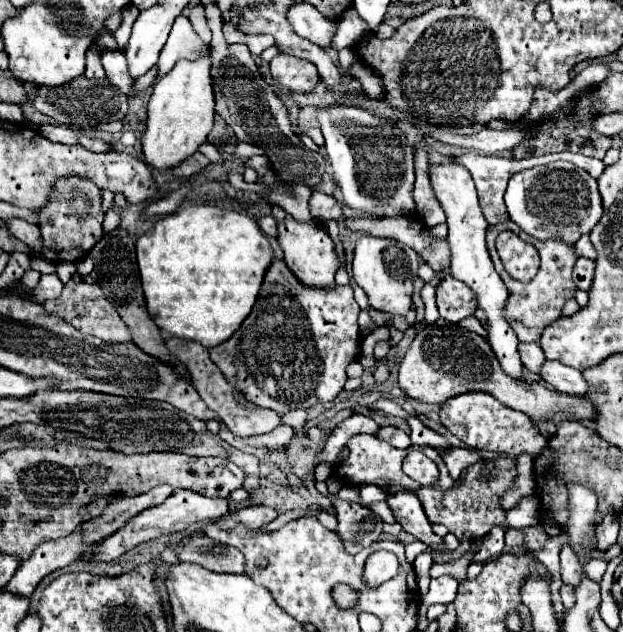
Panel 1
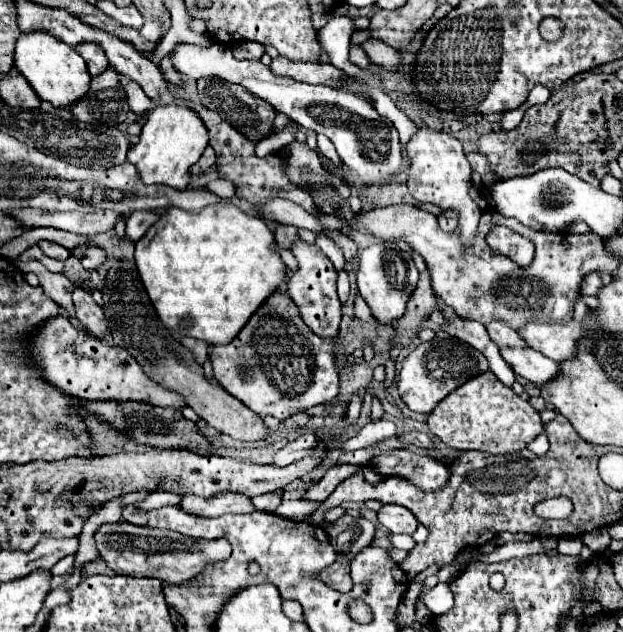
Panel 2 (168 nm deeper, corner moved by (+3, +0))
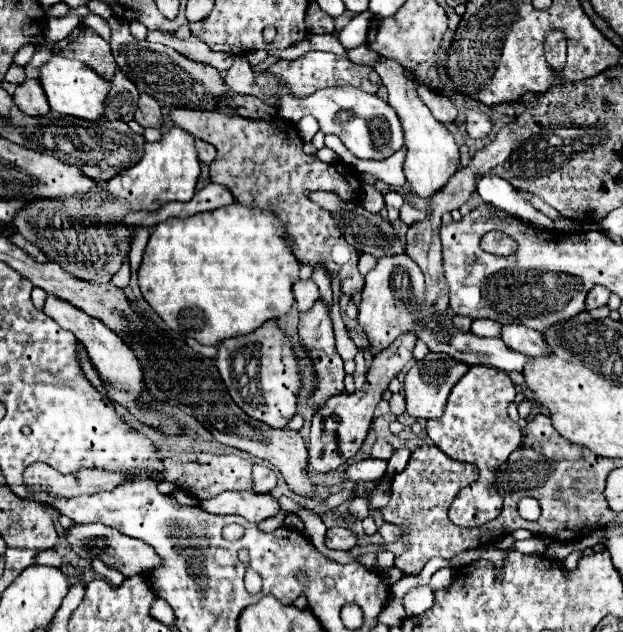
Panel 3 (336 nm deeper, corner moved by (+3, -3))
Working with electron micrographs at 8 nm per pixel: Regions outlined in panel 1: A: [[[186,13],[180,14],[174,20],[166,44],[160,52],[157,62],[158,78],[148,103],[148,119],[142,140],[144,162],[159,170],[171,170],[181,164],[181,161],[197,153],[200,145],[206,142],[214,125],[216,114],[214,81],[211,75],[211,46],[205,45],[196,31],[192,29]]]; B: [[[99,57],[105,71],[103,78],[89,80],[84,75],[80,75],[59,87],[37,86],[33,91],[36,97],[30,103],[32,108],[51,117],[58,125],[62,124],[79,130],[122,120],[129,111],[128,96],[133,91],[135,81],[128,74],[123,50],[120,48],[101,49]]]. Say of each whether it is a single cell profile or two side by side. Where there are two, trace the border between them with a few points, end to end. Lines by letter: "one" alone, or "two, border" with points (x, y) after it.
A: two, border (204, 44), (195, 57), (190, 59), (181, 58), (165, 74), (159, 77)
B: two, border (105, 75), (111, 83), (127, 96)

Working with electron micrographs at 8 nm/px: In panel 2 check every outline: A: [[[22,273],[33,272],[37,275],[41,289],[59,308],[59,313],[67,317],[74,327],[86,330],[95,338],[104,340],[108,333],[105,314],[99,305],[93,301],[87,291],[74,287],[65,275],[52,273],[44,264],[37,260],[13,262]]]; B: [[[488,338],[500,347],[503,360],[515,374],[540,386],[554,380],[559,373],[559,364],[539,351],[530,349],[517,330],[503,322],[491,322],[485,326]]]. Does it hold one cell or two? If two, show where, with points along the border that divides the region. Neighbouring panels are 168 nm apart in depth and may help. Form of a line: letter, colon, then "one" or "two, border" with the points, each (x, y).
A: two, border (76, 288), (71, 294), (74, 315), (60, 308)
B: two, border (527, 347), (513, 347), (500, 348)

